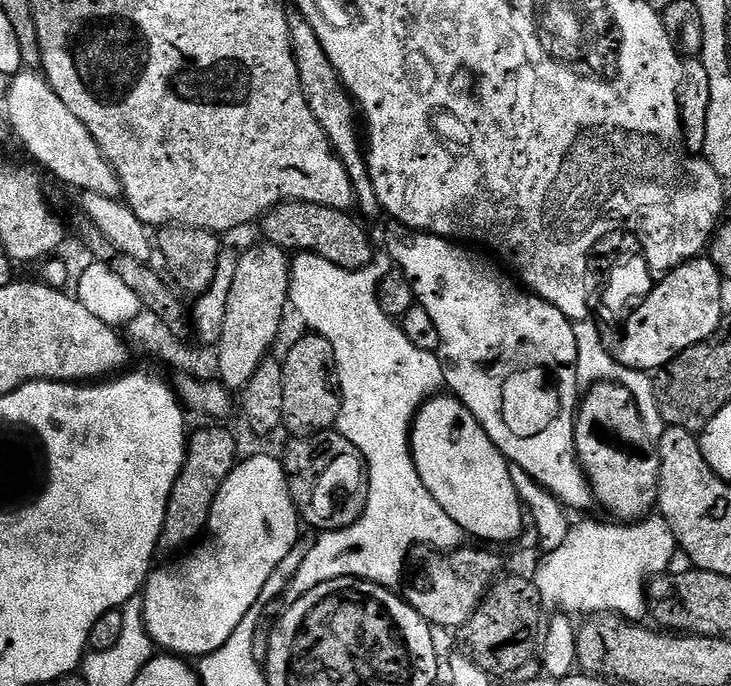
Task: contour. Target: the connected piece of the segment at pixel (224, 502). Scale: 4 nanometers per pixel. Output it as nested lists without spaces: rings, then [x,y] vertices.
[[[252,456],[249,460],[242,460],[233,467],[212,500],[203,539],[187,553],[189,556],[185,560],[168,564],[165,568],[157,567],[144,581],[144,625],[153,645],[161,653],[181,658],[199,658],[225,646],[242,618],[258,602],[274,568],[298,548],[296,539],[300,536],[302,521],[288,489],[288,475],[284,473],[283,463],[272,456]]]

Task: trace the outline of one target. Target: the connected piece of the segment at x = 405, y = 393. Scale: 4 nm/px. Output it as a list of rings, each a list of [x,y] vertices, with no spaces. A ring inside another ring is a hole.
[[[301,252],[293,255],[290,260],[292,266],[292,286],[290,289],[290,304],[298,315],[304,319],[304,324],[309,333],[324,336],[326,342],[330,342],[330,346],[334,348],[335,364],[337,375],[338,391],[341,397],[339,417],[336,420],[335,427],[338,432],[343,434],[350,442],[354,442],[354,446],[358,446],[358,450],[364,456],[364,463],[368,465],[368,501],[364,507],[364,512],[360,515],[359,520],[355,520],[348,528],[343,528],[337,532],[321,532],[315,538],[316,541],[309,546],[308,550],[303,553],[301,565],[298,572],[294,574],[293,580],[288,583],[282,595],[282,604],[284,608],[294,606],[294,602],[298,602],[298,598],[302,598],[306,594],[310,594],[310,590],[314,590],[314,586],[322,586],[322,582],[330,582],[334,578],[358,578],[359,580],[369,580],[375,584],[380,584],[383,588],[395,589],[396,583],[400,579],[403,581],[404,563],[408,560],[408,551],[416,548],[419,544],[425,544],[428,550],[451,550],[461,547],[462,533],[459,526],[450,518],[450,514],[446,514],[446,510],[442,510],[442,506],[438,506],[438,502],[434,502],[434,498],[430,494],[430,490],[426,490],[426,486],[422,486],[422,482],[416,473],[414,466],[412,449],[411,449],[411,430],[413,418],[416,411],[432,396],[437,395],[444,387],[444,368],[441,366],[439,355],[435,352],[420,350],[406,338],[404,331],[400,328],[399,323],[393,317],[386,315],[382,310],[382,306],[378,306],[378,298],[376,297],[376,288],[382,282],[382,278],[386,278],[386,274],[393,271],[394,265],[387,255],[377,255],[364,268],[359,268],[353,272],[349,268],[339,268],[334,266],[334,262],[326,262],[326,258],[318,258],[318,254],[310,254],[309,252]]]

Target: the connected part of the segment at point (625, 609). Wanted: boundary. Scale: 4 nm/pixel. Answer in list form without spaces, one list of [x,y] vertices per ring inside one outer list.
[[[649,514],[642,520],[635,522],[608,522],[612,524],[595,524],[594,521],[588,520],[585,524],[569,527],[568,533],[566,534],[566,540],[557,549],[549,551],[544,556],[544,565],[540,568],[540,577],[535,577],[534,583],[537,588],[540,589],[540,603],[541,605],[547,606],[548,604],[552,610],[563,610],[568,614],[577,614],[576,612],[588,612],[584,614],[611,614],[614,616],[622,616],[629,622],[640,622],[645,619],[648,610],[648,598],[646,595],[646,585],[649,580],[654,576],[667,573],[668,568],[672,564],[672,559],[678,556],[678,545],[676,543],[676,536],[670,530],[670,526],[664,520],[664,517],[659,514]]]

